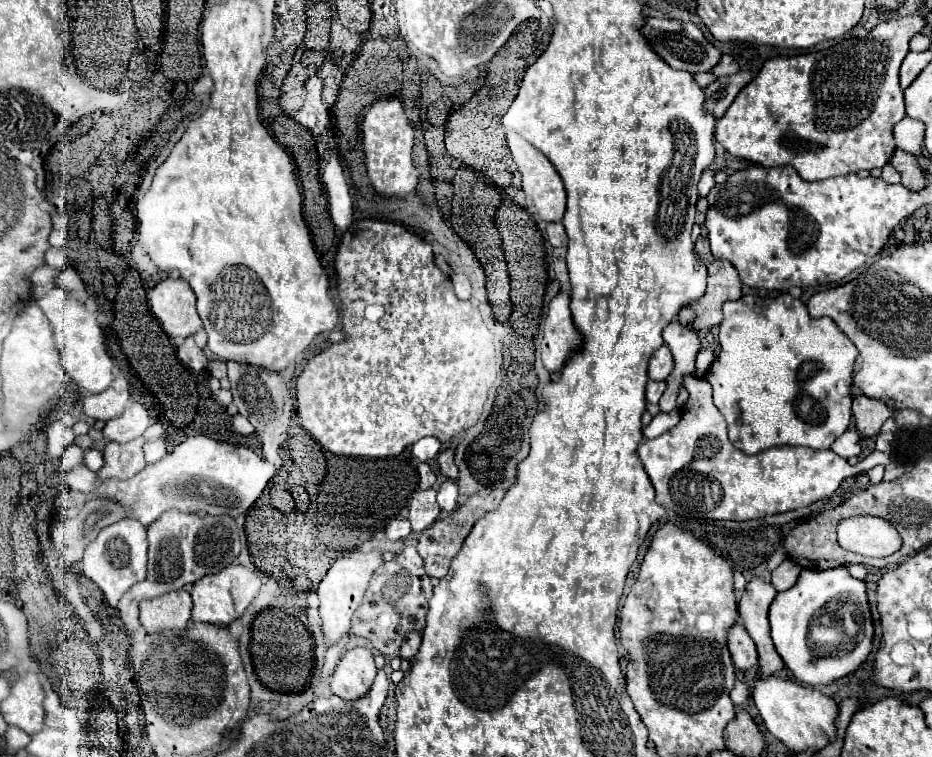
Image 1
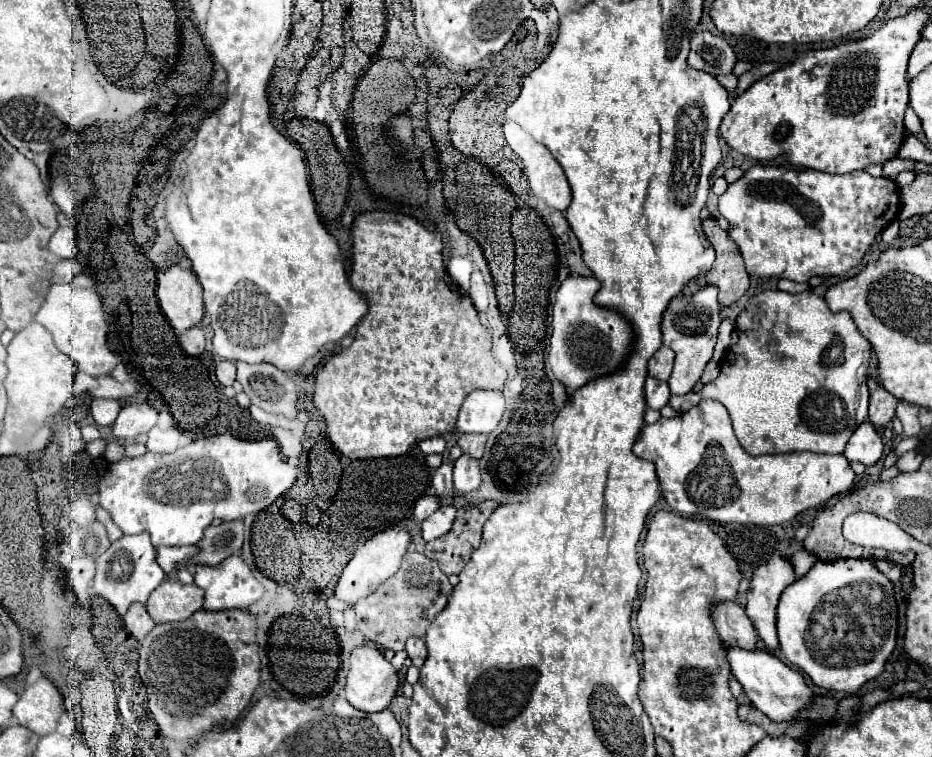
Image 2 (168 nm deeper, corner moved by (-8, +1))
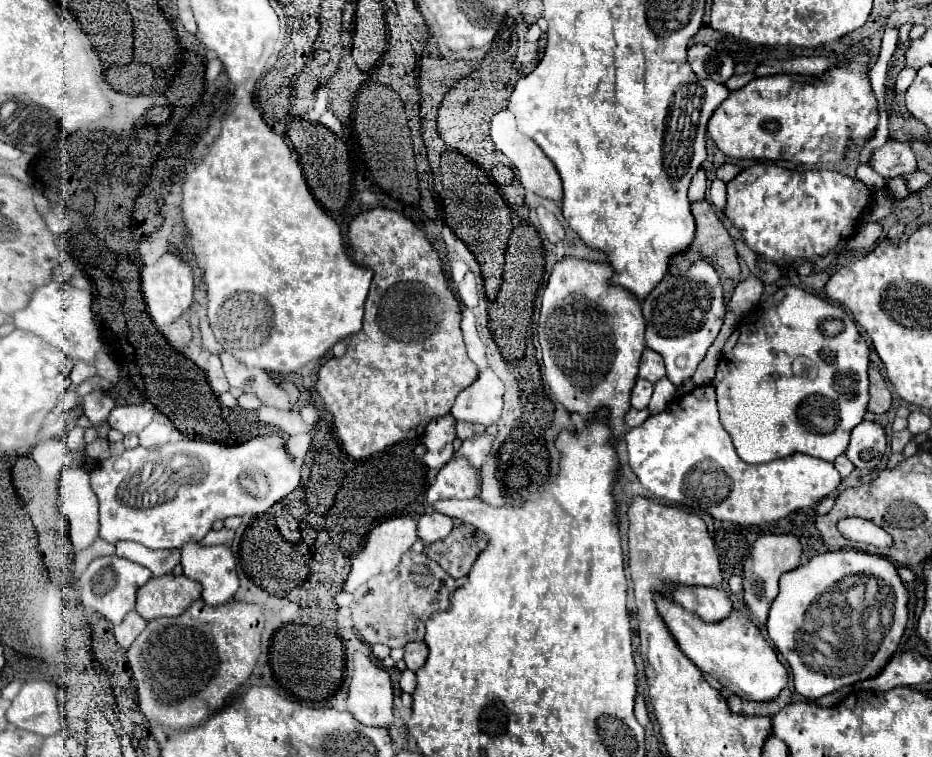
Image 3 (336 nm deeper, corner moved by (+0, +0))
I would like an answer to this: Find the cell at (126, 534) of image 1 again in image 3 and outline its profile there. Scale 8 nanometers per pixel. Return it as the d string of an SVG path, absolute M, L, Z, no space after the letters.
M104 556L96 558L86 572L82 574L82 590L80 590L80 600L86 608L98 612L112 624L120 624L128 612L134 610L134 600L136 600L136 590L146 584L152 578L152 572L140 564L128 562L126 558L120 556Z

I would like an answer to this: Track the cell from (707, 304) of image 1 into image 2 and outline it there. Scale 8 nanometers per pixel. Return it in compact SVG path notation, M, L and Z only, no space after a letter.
M710 217L702 221L702 229L716 249L716 263L712 271L708 275L702 275L698 281L714 285L718 289L720 307L730 307L746 293L750 287L750 277L746 273L738 247L728 239L726 231L720 229L716 219Z

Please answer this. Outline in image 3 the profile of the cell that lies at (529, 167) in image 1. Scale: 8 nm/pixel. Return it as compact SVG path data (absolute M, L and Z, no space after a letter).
M508 108L492 116L492 136L500 136L500 142L506 142L506 158L516 166L516 172L526 190L534 190L542 198L562 198L562 180L560 180L558 170L554 168L552 160L540 150L540 146L532 138L518 132L516 120L508 112Z

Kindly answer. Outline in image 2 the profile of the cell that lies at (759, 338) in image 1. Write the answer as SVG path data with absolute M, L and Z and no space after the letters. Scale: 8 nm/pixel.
M810 289L794 295L784 291L762 291L750 297L736 317L736 331L738 343L722 363L720 375L696 394L691 391L684 396L671 395L671 407L680 413L708 397L718 399L728 409L734 433L750 455L792 451L842 453L854 429L868 419L866 375L872 357L872 347L856 329L850 313L832 313L826 301Z

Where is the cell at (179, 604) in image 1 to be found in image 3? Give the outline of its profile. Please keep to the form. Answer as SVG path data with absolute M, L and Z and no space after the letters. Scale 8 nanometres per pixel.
M164 574L150 578L140 590L136 600L136 612L144 620L154 620L162 616L180 616L194 600L202 594L196 580L174 574Z

